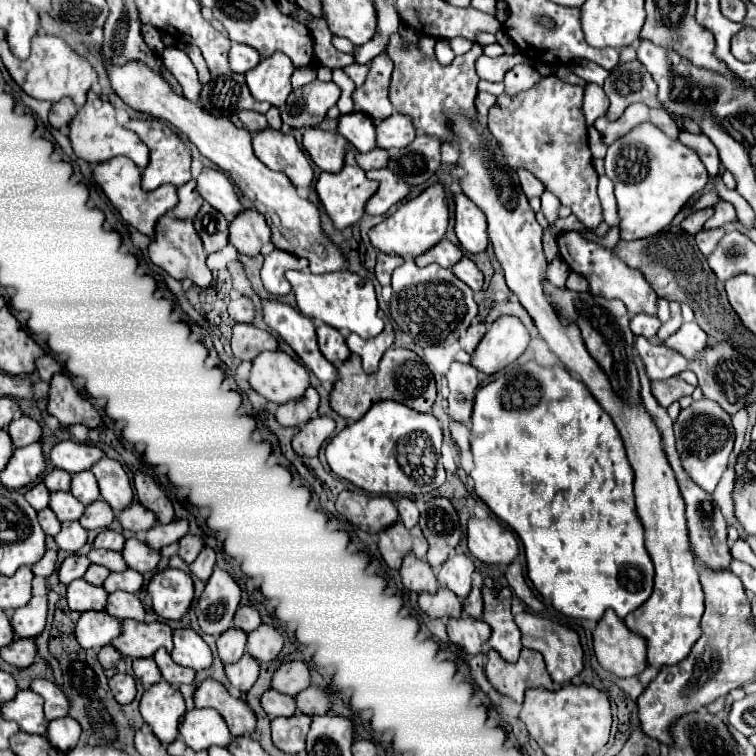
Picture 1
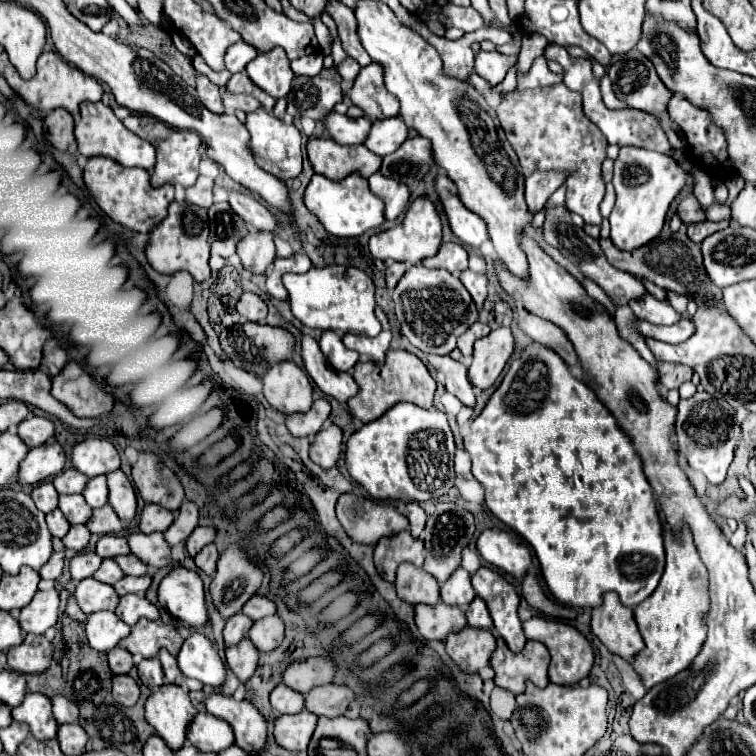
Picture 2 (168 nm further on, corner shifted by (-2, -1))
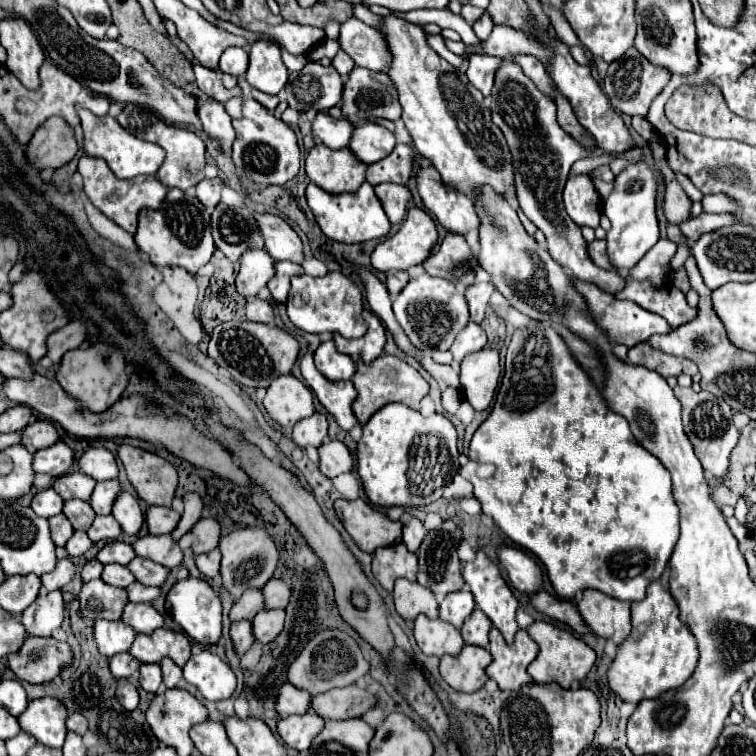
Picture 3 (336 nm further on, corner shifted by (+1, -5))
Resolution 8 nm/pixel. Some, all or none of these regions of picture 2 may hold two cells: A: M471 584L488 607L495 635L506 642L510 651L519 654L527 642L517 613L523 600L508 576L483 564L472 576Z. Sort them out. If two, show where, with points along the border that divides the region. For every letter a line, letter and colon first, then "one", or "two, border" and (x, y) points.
A: one

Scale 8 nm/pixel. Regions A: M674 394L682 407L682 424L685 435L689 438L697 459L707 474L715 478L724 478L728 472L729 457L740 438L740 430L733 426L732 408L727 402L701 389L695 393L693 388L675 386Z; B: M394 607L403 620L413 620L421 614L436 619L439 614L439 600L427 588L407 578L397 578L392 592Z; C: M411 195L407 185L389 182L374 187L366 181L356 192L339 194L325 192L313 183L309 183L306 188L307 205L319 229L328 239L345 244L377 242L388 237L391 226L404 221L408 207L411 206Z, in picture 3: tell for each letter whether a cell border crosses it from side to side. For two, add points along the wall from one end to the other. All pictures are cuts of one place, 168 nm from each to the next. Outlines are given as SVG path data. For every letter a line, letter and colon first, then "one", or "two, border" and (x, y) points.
A: one
B: one
C: two, border (374, 187), (374, 192), (382, 204), (388, 220), (392, 224)

